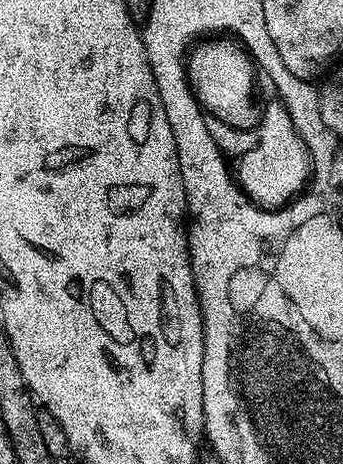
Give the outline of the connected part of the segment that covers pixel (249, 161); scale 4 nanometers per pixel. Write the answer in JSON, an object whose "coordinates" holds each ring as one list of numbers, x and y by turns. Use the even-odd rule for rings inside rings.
{"coordinates":[[274,104,268,110,266,124,248,124,234,126,230,122,210,122,208,140,214,140,218,146,218,158,224,163,224,172,229,173,237,187,237,192,244,202,260,208,260,214,281,215,290,210,299,197,309,195,310,168,307,163,292,164,292,140,297,139,296,125,292,123,290,114,284,104]]}

